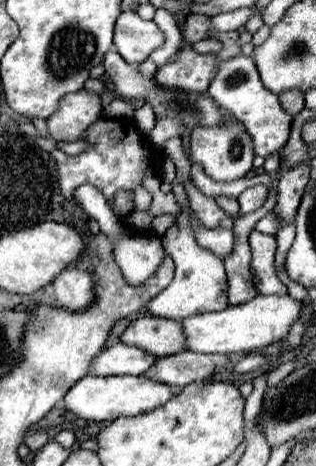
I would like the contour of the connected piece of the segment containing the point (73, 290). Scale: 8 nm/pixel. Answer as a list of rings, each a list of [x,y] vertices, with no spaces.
[[[77,267],[65,269],[65,273],[61,273],[61,277],[57,277],[57,281],[53,283],[53,289],[57,305],[73,313],[89,309],[89,305],[93,305],[95,299],[91,275]]]

